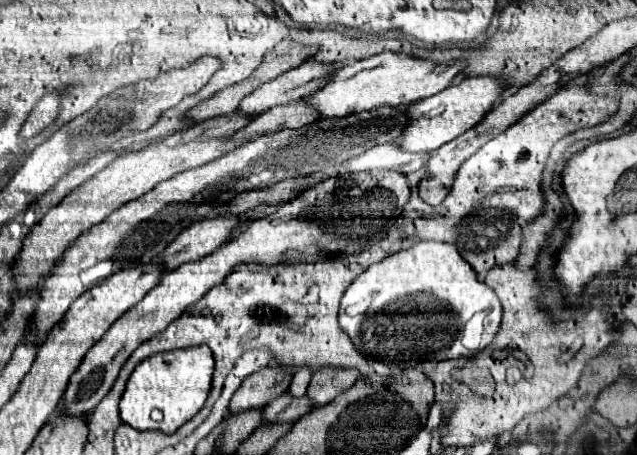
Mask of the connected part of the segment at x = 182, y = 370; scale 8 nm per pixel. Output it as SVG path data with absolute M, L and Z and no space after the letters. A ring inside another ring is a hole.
M205 345L155 353L143 359L133 369L119 403L121 421L139 431L157 429L163 433L173 433L203 407L211 389L211 377L213 377L213 355L211 349ZM153 409L163 413L161 421L151 419Z

